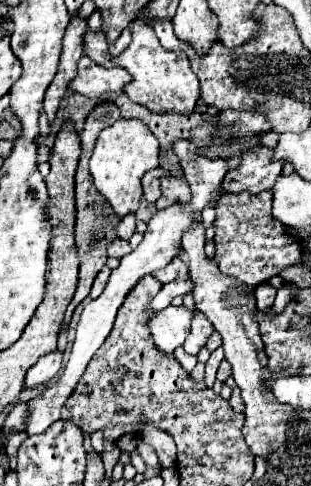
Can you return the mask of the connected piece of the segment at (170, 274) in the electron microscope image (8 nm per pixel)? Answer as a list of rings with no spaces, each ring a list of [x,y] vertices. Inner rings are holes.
[[[174,258],[166,268],[156,270],[152,276],[154,276],[156,280],[162,280],[162,284],[166,284],[166,282],[178,280],[178,276],[186,276],[186,274],[188,274],[188,266],[186,266],[180,258]]]

